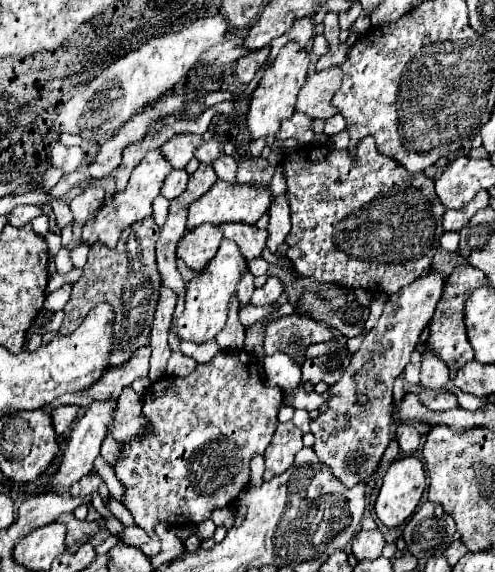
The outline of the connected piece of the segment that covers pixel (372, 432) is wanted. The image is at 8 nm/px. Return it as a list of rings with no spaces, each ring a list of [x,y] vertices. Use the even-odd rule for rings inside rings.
[[[431,271],[427,277],[417,279],[409,287],[391,295],[381,319],[363,339],[361,349],[351,355],[351,363],[343,371],[341,379],[329,387],[331,395],[327,399],[327,409],[311,421],[311,433],[315,435],[313,449],[319,463],[329,467],[333,477],[347,489],[369,481],[369,477],[377,471],[377,465],[391,441],[393,383],[409,363],[413,349],[417,349],[419,335],[429,325],[441,293],[443,277]],[[357,393],[367,395],[365,405],[357,403]]]

